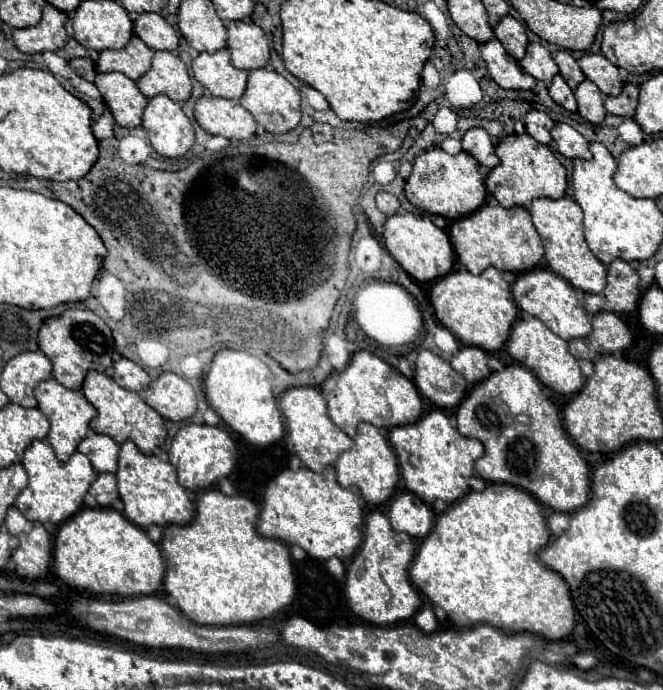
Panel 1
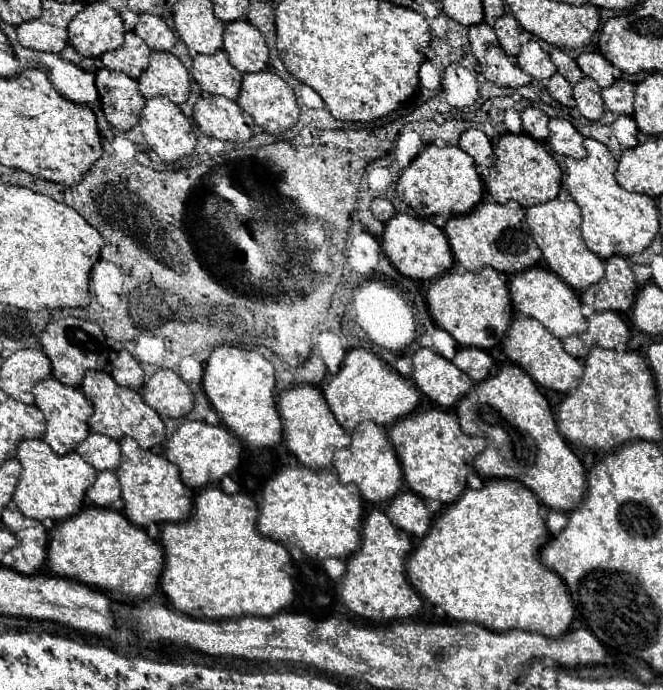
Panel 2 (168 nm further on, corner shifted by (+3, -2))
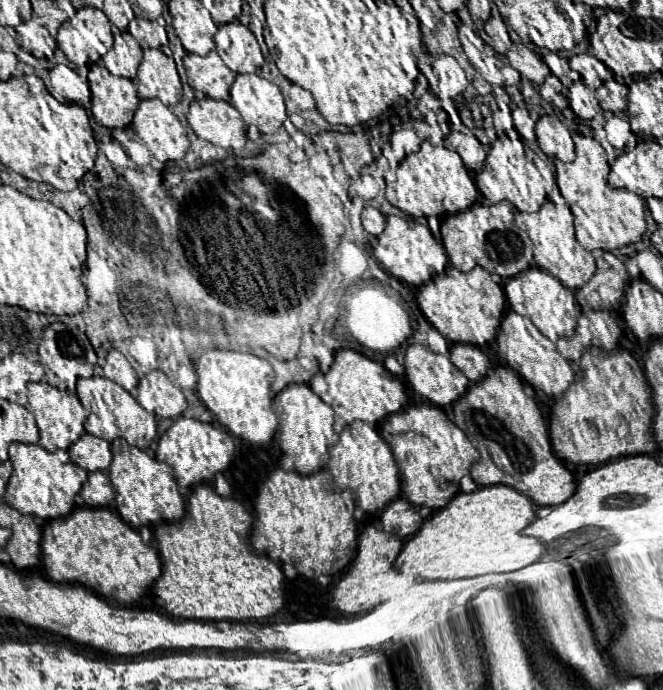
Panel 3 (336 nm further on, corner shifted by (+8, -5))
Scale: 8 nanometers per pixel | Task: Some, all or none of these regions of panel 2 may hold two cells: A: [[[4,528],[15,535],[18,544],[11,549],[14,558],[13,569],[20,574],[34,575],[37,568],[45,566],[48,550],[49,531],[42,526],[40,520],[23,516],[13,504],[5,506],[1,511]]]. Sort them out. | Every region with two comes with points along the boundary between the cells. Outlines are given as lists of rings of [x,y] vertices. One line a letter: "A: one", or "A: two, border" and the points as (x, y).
A: one

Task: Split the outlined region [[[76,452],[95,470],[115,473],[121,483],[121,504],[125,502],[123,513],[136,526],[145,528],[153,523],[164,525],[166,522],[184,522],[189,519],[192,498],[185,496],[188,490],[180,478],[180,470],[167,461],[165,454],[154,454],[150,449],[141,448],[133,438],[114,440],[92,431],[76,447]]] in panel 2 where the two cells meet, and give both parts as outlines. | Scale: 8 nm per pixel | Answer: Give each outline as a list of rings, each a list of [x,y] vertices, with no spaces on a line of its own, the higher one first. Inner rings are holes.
[[[92,431],[76,447],[76,452],[80,454],[85,462],[91,464],[99,472],[114,472],[117,470],[121,458],[118,440]]]
[[[120,438],[119,446],[121,458],[115,475],[121,483],[121,504],[125,502],[125,508],[122,507],[126,518],[145,528],[153,523],[164,525],[166,522],[184,522],[189,519],[192,509],[192,498],[187,498],[187,487],[184,486],[180,478],[180,470],[167,461],[165,454],[159,455],[144,449],[133,440],[133,438]]]

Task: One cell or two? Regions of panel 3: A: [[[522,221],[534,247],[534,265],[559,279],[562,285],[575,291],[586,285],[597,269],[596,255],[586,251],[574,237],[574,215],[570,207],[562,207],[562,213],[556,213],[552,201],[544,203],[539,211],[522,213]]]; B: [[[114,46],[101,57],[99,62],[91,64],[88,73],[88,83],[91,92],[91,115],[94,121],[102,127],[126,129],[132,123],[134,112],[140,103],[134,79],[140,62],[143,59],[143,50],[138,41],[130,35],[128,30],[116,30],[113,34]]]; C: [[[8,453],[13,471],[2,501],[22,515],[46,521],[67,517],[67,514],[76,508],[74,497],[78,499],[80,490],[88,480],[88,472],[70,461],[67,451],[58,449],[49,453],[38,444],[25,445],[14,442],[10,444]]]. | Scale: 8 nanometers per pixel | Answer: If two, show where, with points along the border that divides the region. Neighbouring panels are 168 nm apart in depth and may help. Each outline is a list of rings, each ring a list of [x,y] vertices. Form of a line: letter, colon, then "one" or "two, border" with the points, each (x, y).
A: one
B: two, border (99, 61), (109, 72), (132, 80)
C: one

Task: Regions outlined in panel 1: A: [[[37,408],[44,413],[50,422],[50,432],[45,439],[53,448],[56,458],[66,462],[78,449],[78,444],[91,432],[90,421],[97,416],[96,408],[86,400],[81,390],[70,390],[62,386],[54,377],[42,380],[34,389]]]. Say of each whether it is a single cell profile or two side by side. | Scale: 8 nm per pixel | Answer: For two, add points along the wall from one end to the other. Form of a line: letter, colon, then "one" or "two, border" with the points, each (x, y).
A: one

